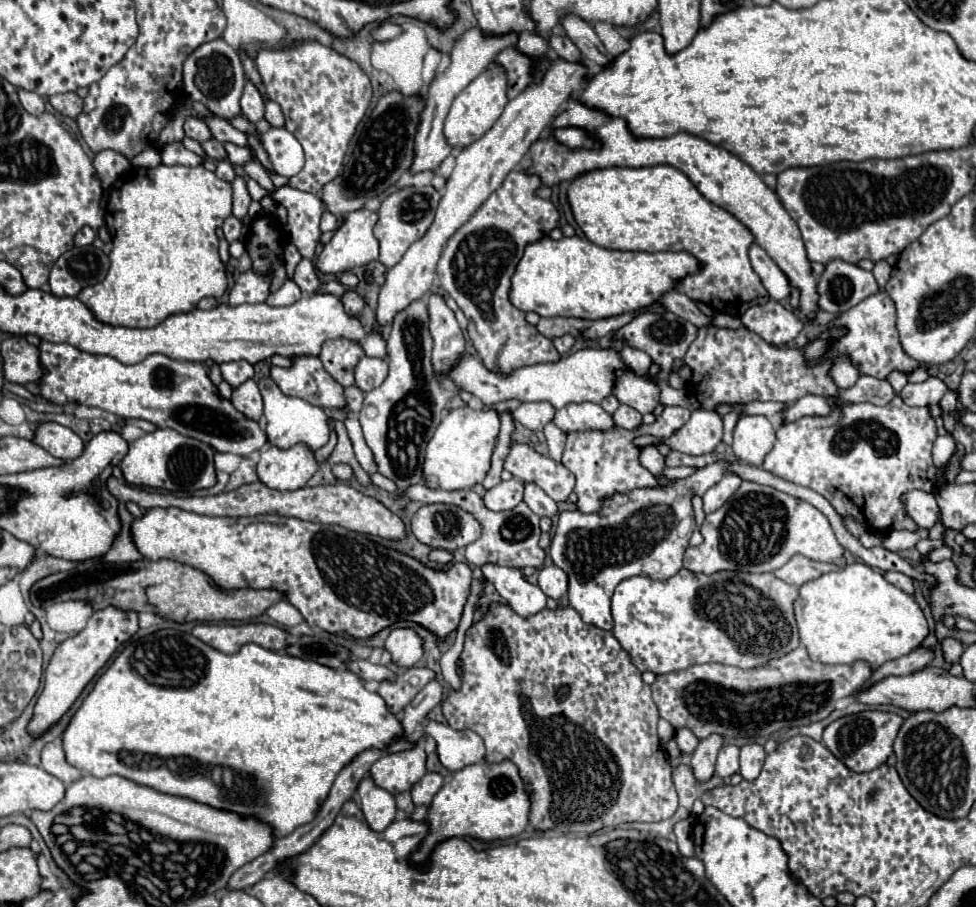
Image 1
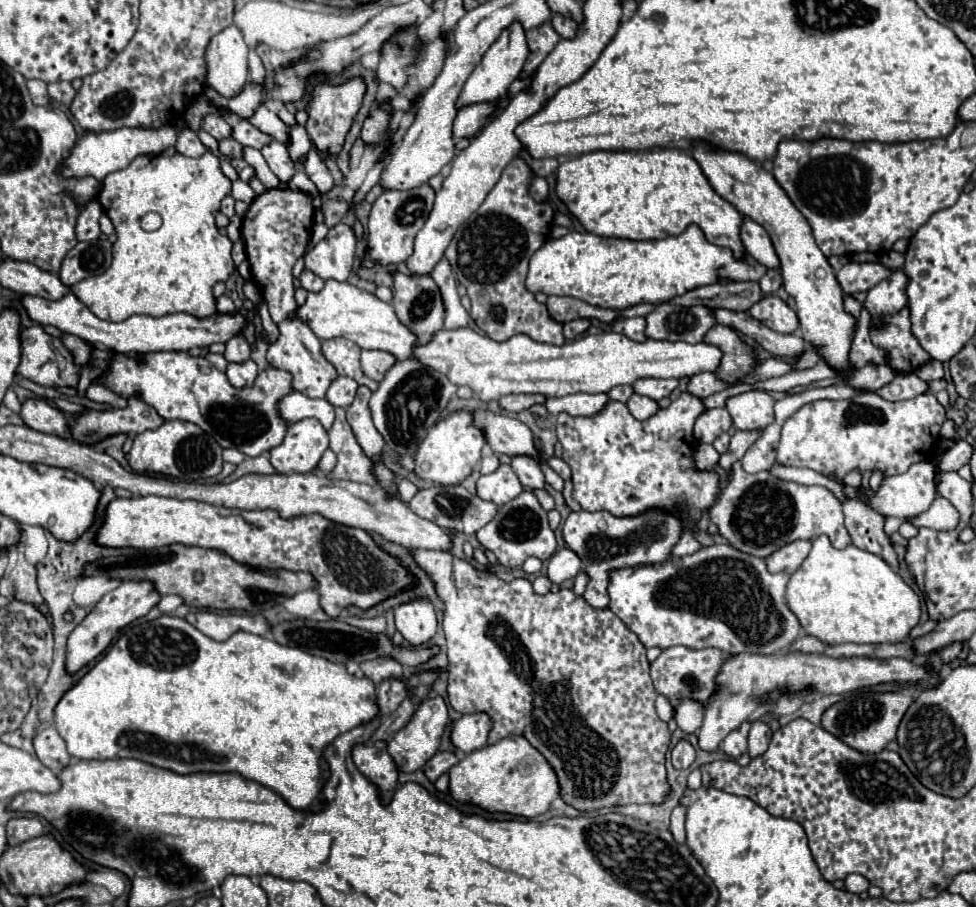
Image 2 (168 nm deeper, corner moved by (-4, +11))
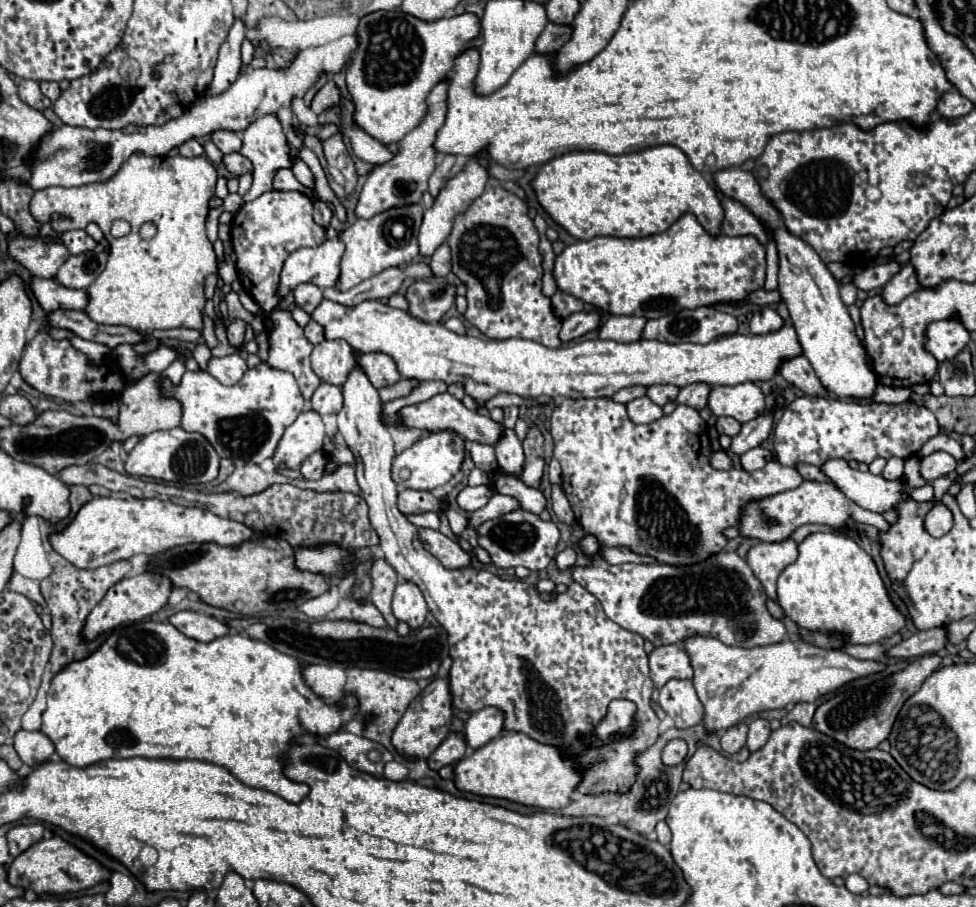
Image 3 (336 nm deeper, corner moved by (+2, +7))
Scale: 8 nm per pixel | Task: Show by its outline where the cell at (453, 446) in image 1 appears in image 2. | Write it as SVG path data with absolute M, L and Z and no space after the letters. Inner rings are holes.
M453 412L451 416L437 422L421 442L415 452L415 474L421 480L431 480L435 484L461 484L481 460L481 448L485 446L485 436L473 426L471 412Z

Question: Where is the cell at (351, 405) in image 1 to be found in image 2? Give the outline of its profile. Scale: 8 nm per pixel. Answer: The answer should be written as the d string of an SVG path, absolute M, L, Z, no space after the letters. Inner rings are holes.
M339 376L333 380L333 384L329 386L325 398L329 400L331 406L341 406L341 408L347 408L353 398L355 398L355 392L357 392L357 382L353 378L345 378L345 376Z

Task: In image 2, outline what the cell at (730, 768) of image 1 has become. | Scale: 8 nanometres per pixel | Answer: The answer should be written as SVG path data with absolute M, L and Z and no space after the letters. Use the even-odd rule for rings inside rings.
M743 722L737 730L733 730L721 744L721 750L729 754L731 758L739 758L743 752L747 752L747 734L749 734L751 722Z

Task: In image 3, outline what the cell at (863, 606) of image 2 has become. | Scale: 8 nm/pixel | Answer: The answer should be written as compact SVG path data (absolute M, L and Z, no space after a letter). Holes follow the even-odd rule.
M817 532L807 536L799 544L799 558L789 564L777 580L777 598L783 612L799 628L843 636L847 644L875 644L893 636L905 626L905 616L891 602L873 558L851 536L835 536L831 532Z

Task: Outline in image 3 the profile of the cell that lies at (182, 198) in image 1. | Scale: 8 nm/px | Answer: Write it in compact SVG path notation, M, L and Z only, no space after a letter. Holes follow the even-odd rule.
M133 154L133 156L119 168L119 172L117 172L111 180L107 180L107 182L95 182L95 184L79 186L79 188L55 186L55 188L37 190L35 196L33 196L33 200L31 200L31 214L33 214L39 222L51 222L53 230L57 230L57 232L67 232L67 230L73 230L73 228L85 228L89 222L95 222L95 224L103 230L103 234L105 234L105 238L107 238L107 242L109 242L109 246L111 246L111 250L109 250L109 260L107 260L107 266L105 266L105 270L101 272L101 276L85 290L87 296L89 296L89 302L87 302L87 306L85 306L85 314L87 314L93 322L99 322L99 324L115 324L115 326L131 326L131 328L135 328L135 330L139 330L139 332L169 330L169 328L179 328L179 326L201 330L201 328L203 328L203 308L205 308L203 284L205 284L205 278L207 278L209 274L215 274L215 272L217 272L217 254L215 254L213 244L209 242L207 232L205 232L205 220L207 220L207 212L209 212L209 200L215 196L215 182L217 182L217 170L215 170L215 166L213 166L205 156L197 156L197 158L183 158L183 156L147 158L147 156L143 156L143 154ZM53 212L59 214L61 218L59 218L59 220L51 220L51 214L53 214ZM117 218L127 220L127 222L131 224L131 232L129 232L127 236L123 236L123 238L113 238L113 236L109 234L109 228L111 228L113 220L117 220ZM143 222L153 222L153 224L157 226L157 234L155 234L151 240L143 240L143 238L139 236L139 226L141 226Z

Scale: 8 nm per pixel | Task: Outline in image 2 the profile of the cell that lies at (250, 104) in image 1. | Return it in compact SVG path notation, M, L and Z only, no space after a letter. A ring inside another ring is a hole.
M255 48L249 50L249 72L251 72L251 80L259 82L259 84L265 80L265 74L267 74L259 56L257 56L257 52L255 52Z

